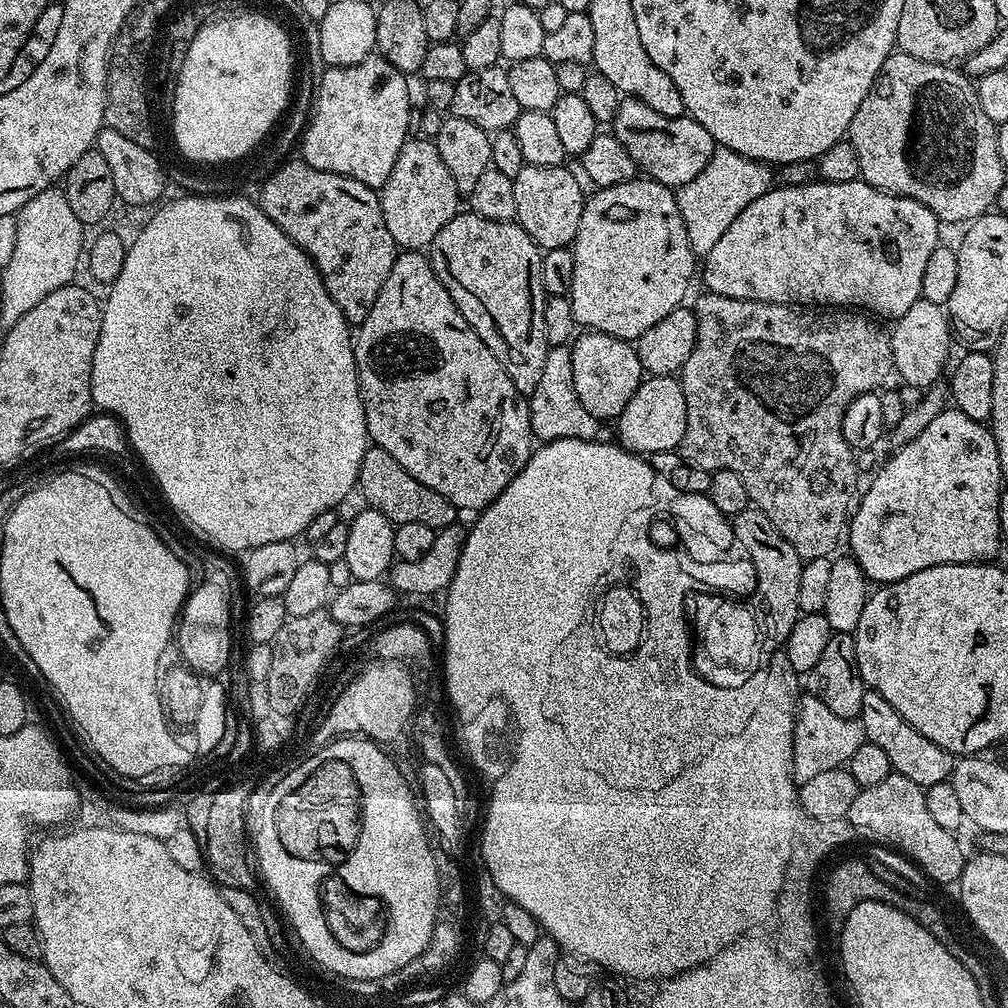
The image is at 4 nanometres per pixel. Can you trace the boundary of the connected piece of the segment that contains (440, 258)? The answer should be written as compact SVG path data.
M471 210L461 211L434 238L430 245L432 269L443 284L461 284L478 303L484 307L486 315L492 319L494 327L500 331L500 336L484 336L486 346L502 362L506 374L510 374L510 382L519 390L520 395L528 398L541 381L542 370L546 364L547 352L550 347L546 334L546 318L544 317L544 301L546 293L542 286L542 258L544 252L522 226L511 220L491 220L482 218Z

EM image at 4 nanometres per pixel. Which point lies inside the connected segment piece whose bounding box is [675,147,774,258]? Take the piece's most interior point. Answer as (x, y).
(708, 204)

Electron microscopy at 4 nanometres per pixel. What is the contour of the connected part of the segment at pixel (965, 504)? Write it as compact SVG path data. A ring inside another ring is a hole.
M949 406L918 434L918 438L899 445L895 451L871 477L872 485L865 490L864 497L862 492L846 528L846 544L852 547L850 555L862 566L869 581L883 586L930 566L991 561L992 555L1002 548L999 528L1002 477L998 446L991 431L981 421L966 418L955 406Z

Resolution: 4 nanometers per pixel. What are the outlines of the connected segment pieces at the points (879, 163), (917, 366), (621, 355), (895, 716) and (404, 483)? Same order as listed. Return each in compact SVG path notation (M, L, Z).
M899 50L892 51L886 58L886 62L882 62L882 70L876 76L876 81L866 94L862 106L858 106L858 114L854 114L847 134L847 139L851 140L854 150L858 150L860 179L877 188L879 192L888 193L889 196L905 196L922 202L922 206L929 208L945 225L960 223L963 225L965 222L971 222L985 215L991 209L988 207L991 204L993 207L999 201L1000 191L1006 183L1006 170L1002 166L1002 158L998 158L998 138L996 137L998 125L990 122L990 118L986 118L986 113L982 110L982 102L978 102L975 83L961 69L960 73L956 68L959 67L926 62L922 58L914 58Z
M923 298L916 300L906 314L895 317L892 337L892 367L895 375L910 386L931 388L944 372L944 363L948 360L948 351L954 344L954 329L948 319L945 305L935 304Z
M584 330L575 337L570 349L574 390L579 402L597 420L615 421L622 410L626 410L626 402L634 398L634 390L638 390L640 381L646 376L635 347L629 341L619 340L605 332Z
M865 691L858 718L864 727L865 741L879 746L886 753L886 758L890 758L893 772L902 774L902 778L910 778L910 782L926 789L935 784L945 783L951 777L957 757L942 750L942 746L930 742L930 738L926 738L918 730L914 730L914 726L910 726L910 722L906 722L906 718L902 718L902 714L898 714L898 710L894 710L894 706L890 706L890 702L882 698L882 694Z
M375 446L369 447L367 454L362 458L358 492L364 495L363 503L369 508L386 514L392 525L406 522L422 522L434 529L450 528L457 523L457 508L449 502L438 490L430 490L430 486L422 486L414 474L402 470L386 450Z

